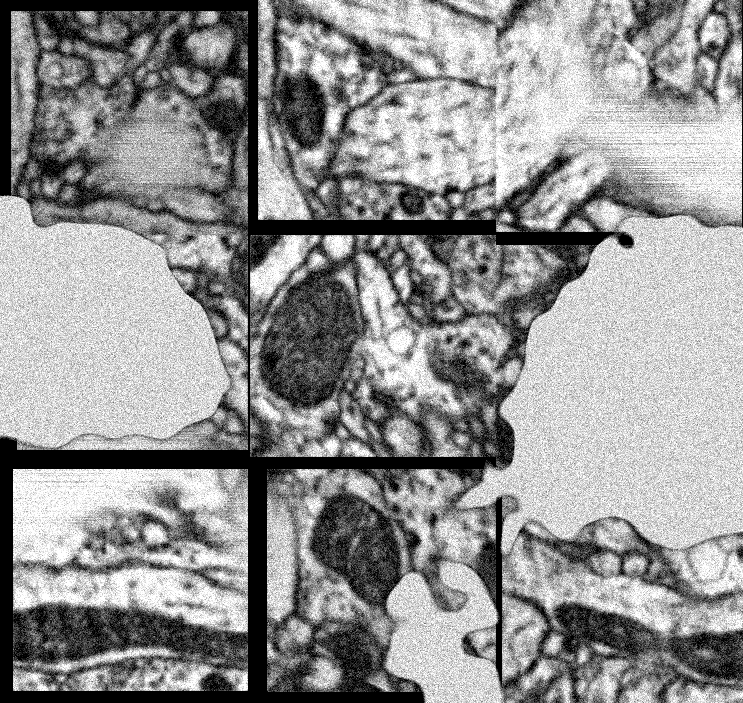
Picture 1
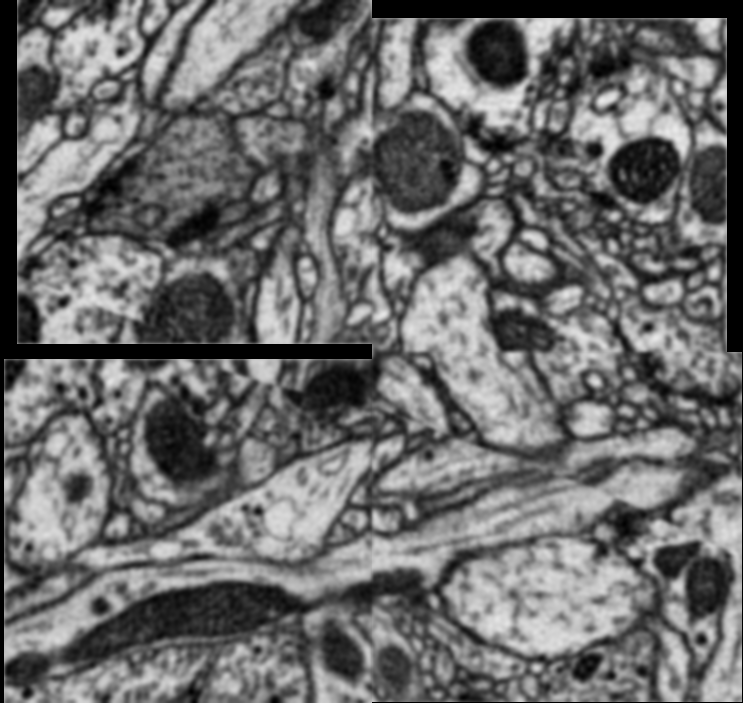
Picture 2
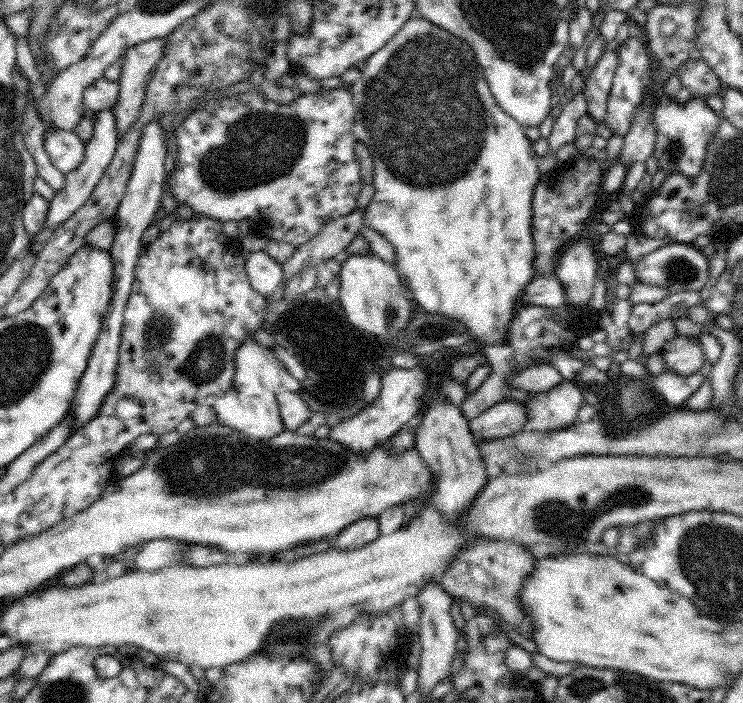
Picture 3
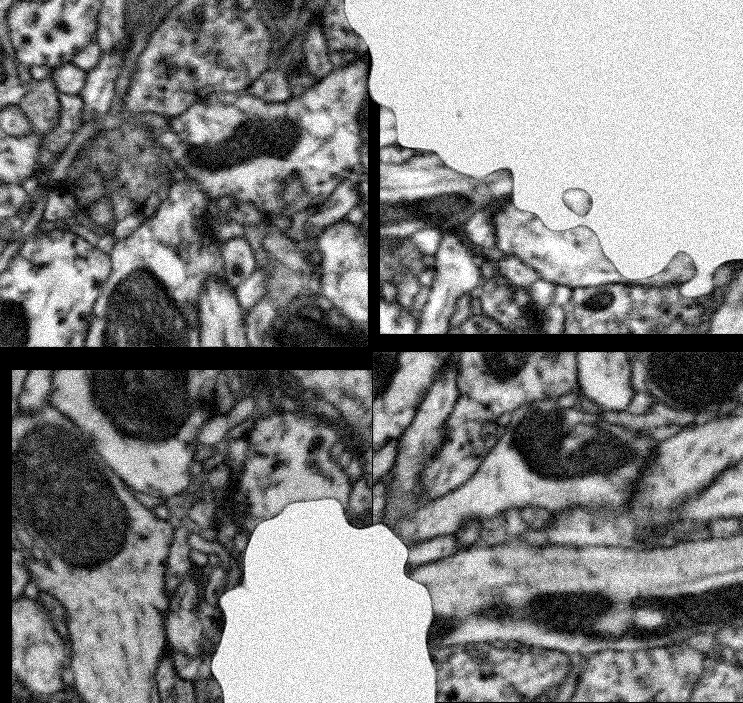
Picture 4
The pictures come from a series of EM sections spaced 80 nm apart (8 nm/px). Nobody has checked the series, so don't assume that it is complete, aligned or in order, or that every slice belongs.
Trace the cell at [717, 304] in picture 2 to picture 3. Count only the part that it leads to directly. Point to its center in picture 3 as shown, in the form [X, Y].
[678, 266]

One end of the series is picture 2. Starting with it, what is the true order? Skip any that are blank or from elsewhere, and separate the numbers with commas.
2, 1, 4, 3

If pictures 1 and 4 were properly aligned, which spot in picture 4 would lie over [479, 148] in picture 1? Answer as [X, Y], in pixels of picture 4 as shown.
[546, 239]

